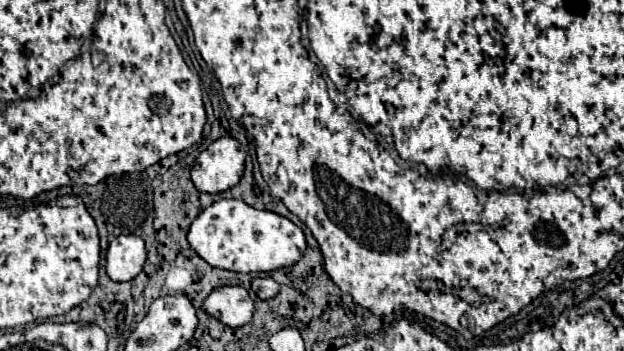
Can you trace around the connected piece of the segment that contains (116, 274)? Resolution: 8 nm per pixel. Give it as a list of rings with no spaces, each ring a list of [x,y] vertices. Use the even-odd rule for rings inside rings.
[[[133,234],[117,236],[107,250],[107,274],[115,282],[133,280],[147,260],[145,242]]]

